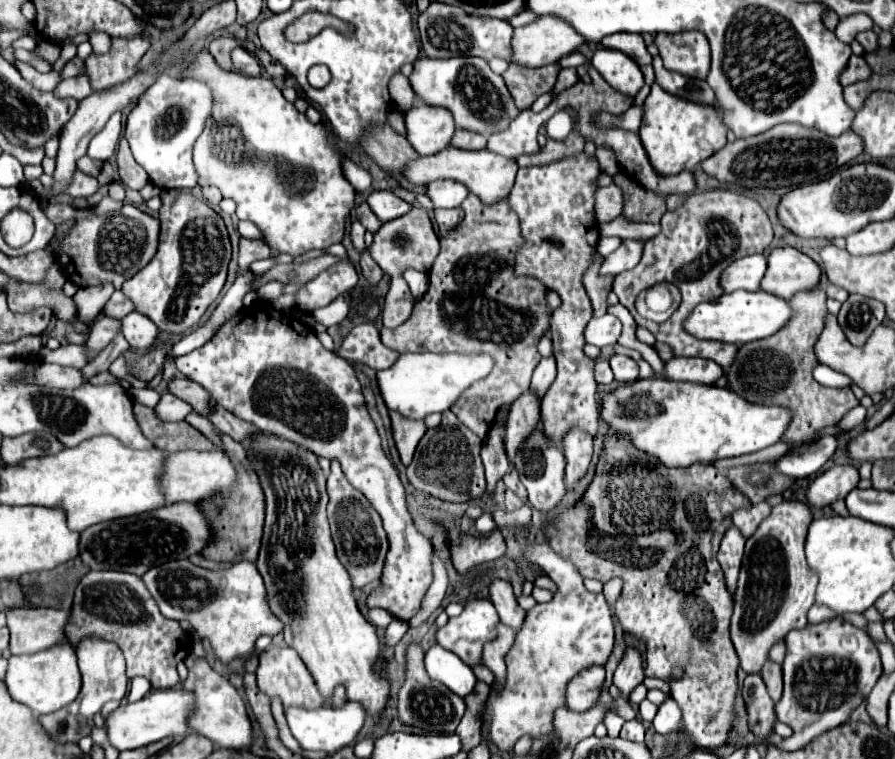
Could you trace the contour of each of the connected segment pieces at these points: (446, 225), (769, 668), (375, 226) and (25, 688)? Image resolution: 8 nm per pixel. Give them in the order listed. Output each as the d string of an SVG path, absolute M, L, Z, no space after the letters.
M434 209L434 219L438 223L440 233L450 233L460 221L462 221L464 213L462 209Z
M766 661L762 671L760 671L766 687L768 687L768 693L772 697L772 701L780 701L782 697L782 667L774 661Z
M362 203L362 205L358 205L356 207L356 219L370 231L370 233L376 233L378 229L380 229L380 221L376 219L376 215L370 211L370 207L366 205L366 203Z
M68 643L54 645L48 651L40 651L34 655L16 655L8 659L6 673L8 693L22 705L28 705L36 715L54 713L66 705L70 705L82 687L80 669L76 663L76 651Z

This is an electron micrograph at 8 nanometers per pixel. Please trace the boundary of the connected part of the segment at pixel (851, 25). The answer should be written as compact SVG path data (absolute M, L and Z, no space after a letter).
M856 13L856 15L850 15L850 17L844 17L840 19L838 27L836 27L836 37L842 41L842 43L852 43L856 33L858 31L864 31L864 29L872 29L874 23L868 15L864 13Z

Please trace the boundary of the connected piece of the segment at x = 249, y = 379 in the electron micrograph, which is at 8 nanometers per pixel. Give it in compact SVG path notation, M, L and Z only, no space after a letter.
M256 301L250 307L242 309L242 313L224 323L206 345L194 349L188 355L178 357L174 363L184 377L206 387L218 405L222 405L242 421L256 425L260 431L288 439L304 447L306 451L312 451L318 457L340 461L348 481L356 489L360 489L370 501L370 505L376 507L376 511L380 513L390 541L390 551L380 579L382 583L370 593L368 607L382 607L390 611L394 617L410 621L418 613L422 597L426 595L432 583L432 543L414 527L414 521L406 505L404 485L380 447L380 435L366 411L360 383L356 379L352 365L346 359L324 349L322 343L316 339L314 331L306 323L284 317L266 301Z

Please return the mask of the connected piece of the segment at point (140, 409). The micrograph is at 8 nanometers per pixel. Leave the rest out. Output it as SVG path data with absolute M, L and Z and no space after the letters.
M134 403L134 417L142 429L142 433L160 449L168 453L184 451L184 449L196 449L196 451L210 451L214 445L208 437L204 437L200 431L190 427L184 421L178 423L164 423L156 415L154 409Z

